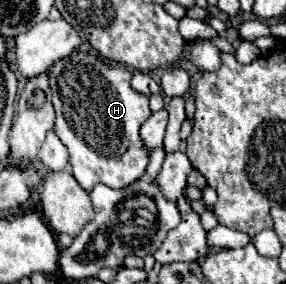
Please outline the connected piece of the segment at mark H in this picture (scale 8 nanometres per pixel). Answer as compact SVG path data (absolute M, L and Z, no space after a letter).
M73 52L71 56L55 62L49 68L47 76L49 76L49 90L51 90L55 114L57 114L55 134L69 150L69 164L81 188L89 192L97 182L111 188L125 188L133 184L137 178L141 178L145 174L151 154L145 142L141 140L139 128L151 116L151 110L149 110L149 96L133 90L131 70L123 64L107 64L93 52Z

